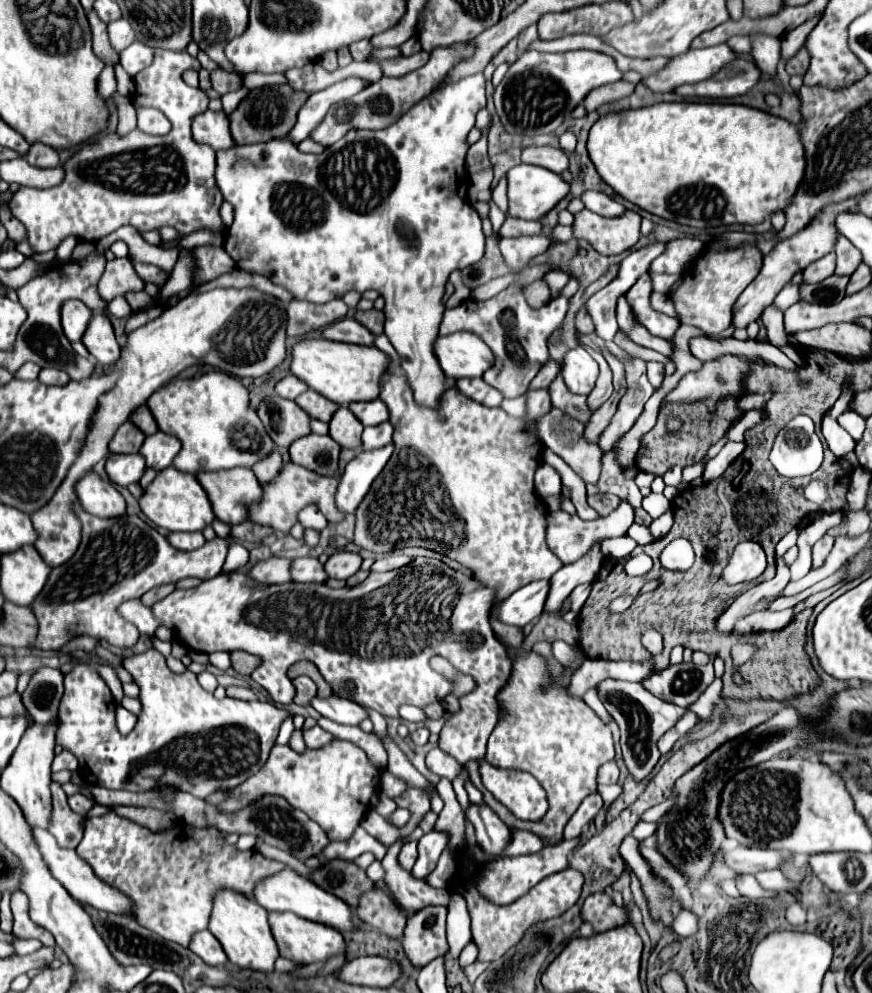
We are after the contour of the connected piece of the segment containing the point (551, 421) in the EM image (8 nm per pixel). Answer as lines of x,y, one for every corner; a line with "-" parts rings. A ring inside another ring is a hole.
553,407
539,421
539,437
585,483
597,485
603,453
583,437
583,425
579,421
571,421
569,415
563,415
563,411
559,413
559,409

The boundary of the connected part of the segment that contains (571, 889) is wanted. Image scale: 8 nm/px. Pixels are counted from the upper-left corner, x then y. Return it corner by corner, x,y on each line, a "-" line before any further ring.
441,779
437,783
437,791
439,791
441,799
445,801
445,807
439,813
439,819
437,819
433,829
449,835
447,847
451,851
451,857
453,857
455,865
457,865
455,879
453,879
455,883
449,885
449,891
459,893
467,901
467,909
469,909
469,917
471,917
471,939
479,949
477,961
491,963
491,961
497,961
499,957
503,957
503,953
507,953
507,949
511,949
511,945
517,945
517,941
523,939
523,933
527,933
527,929
531,925
535,925
539,921
559,917
569,907
573,907
577,903
581,887
583,887
583,875
579,871
575,871
575,869
565,869
565,871
559,871
559,875
545,877
543,881
537,883
537,887
533,887
529,893
525,893
523,897
519,897
511,905
495,905
495,903
487,901
477,891
477,881
479,881
483,865
479,865
479,863
475,863
475,861
471,861
467,857
465,843
463,843
463,839
465,839
465,815
463,815
463,809
459,805
457,797
455,797
451,781

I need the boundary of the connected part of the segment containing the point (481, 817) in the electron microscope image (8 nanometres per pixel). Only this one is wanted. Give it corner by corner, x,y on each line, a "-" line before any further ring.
469,803
465,815
475,827
477,843
489,855
501,855
501,851
505,849
505,845
509,843
509,837
511,837
509,827
487,805

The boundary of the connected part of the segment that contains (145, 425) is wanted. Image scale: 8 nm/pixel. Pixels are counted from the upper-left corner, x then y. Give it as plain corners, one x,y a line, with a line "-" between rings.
139,405
139,409
135,409
135,413
131,413
131,423
137,425
145,435
157,433
157,423
147,405

